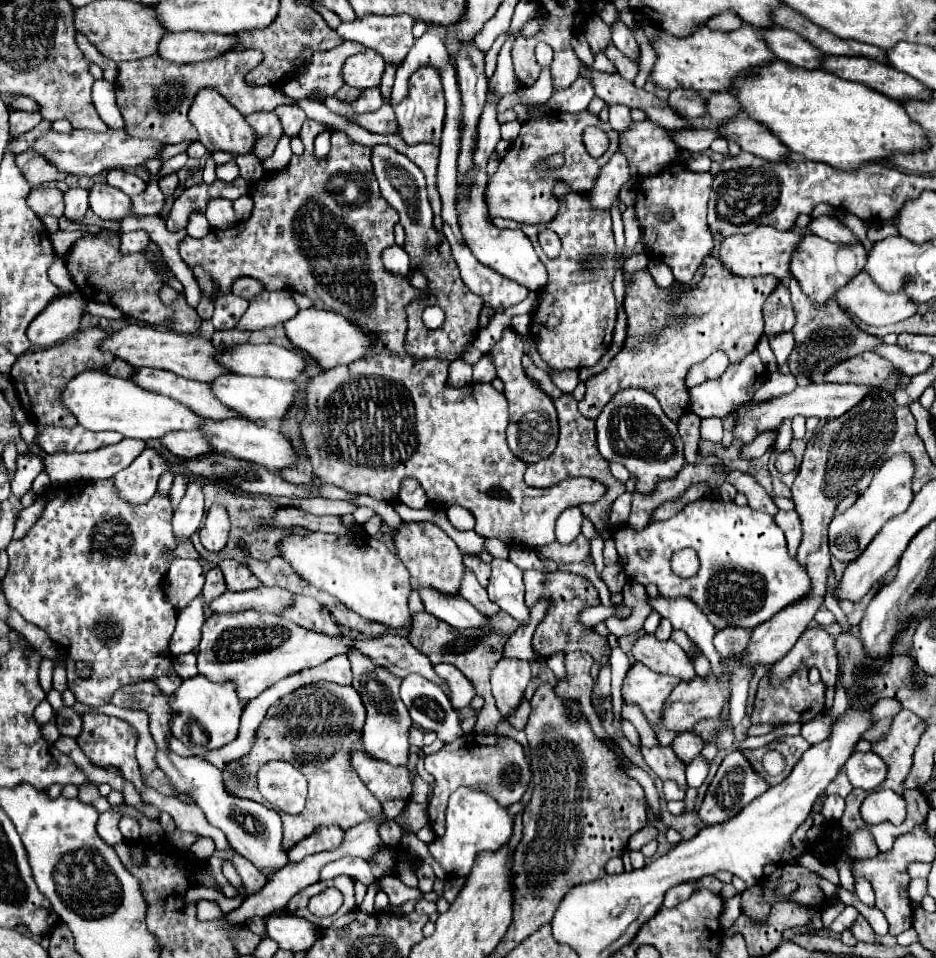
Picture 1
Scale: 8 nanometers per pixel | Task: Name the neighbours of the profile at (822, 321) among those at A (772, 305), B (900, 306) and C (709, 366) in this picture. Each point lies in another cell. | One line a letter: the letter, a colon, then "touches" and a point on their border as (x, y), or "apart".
A: touches (792, 305)
B: touches (846, 312)
C: apart

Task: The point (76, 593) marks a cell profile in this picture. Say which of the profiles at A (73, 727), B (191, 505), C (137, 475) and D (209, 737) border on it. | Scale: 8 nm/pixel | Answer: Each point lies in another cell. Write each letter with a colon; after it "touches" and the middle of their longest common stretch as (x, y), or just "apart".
A: touches (81, 728)
B: touches (173, 530)
C: touches (125, 500)
D: touches (177, 688)

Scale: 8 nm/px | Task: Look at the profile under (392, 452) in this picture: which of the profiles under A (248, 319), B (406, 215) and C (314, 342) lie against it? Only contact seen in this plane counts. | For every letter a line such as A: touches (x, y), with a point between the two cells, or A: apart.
A: touches (278, 289)
B: touches (392, 207)
C: touches (357, 325)

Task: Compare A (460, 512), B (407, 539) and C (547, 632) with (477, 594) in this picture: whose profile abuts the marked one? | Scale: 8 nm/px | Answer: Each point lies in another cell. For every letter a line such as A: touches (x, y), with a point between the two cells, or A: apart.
A: apart
B: touches (461, 582)
C: apart

